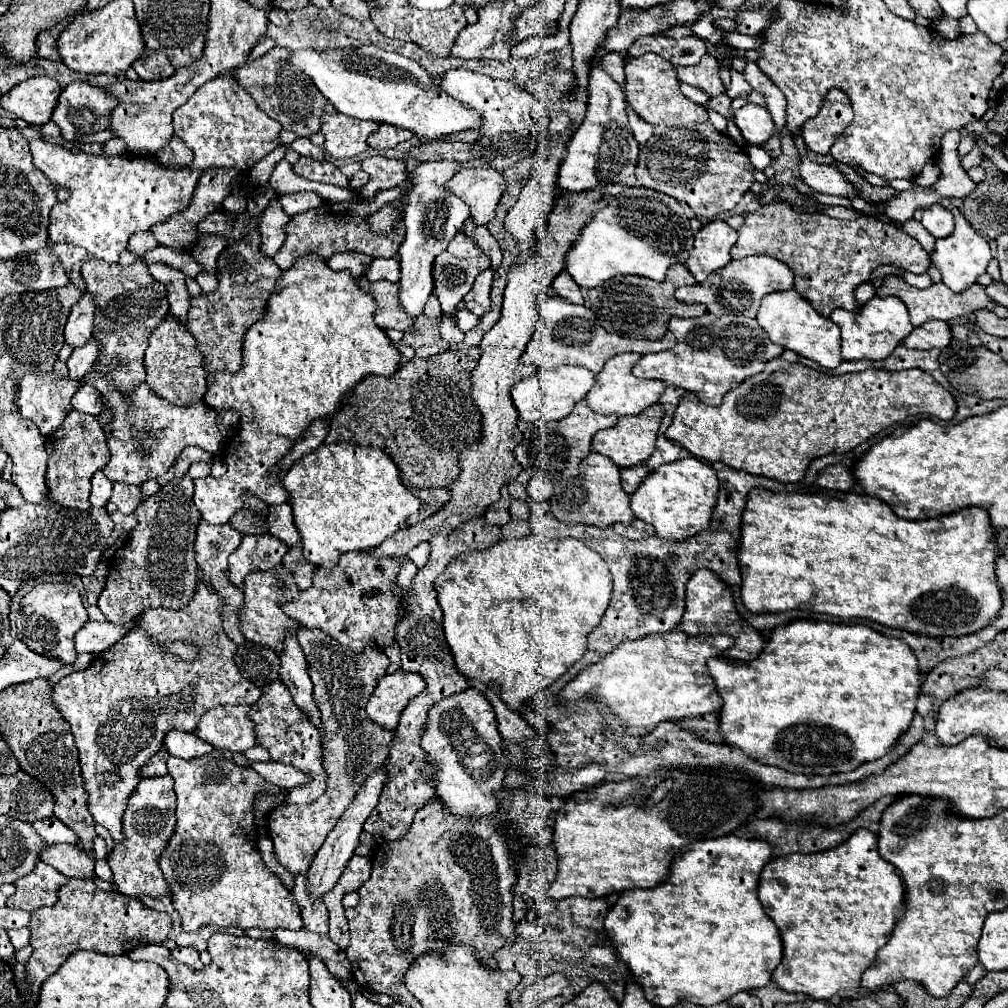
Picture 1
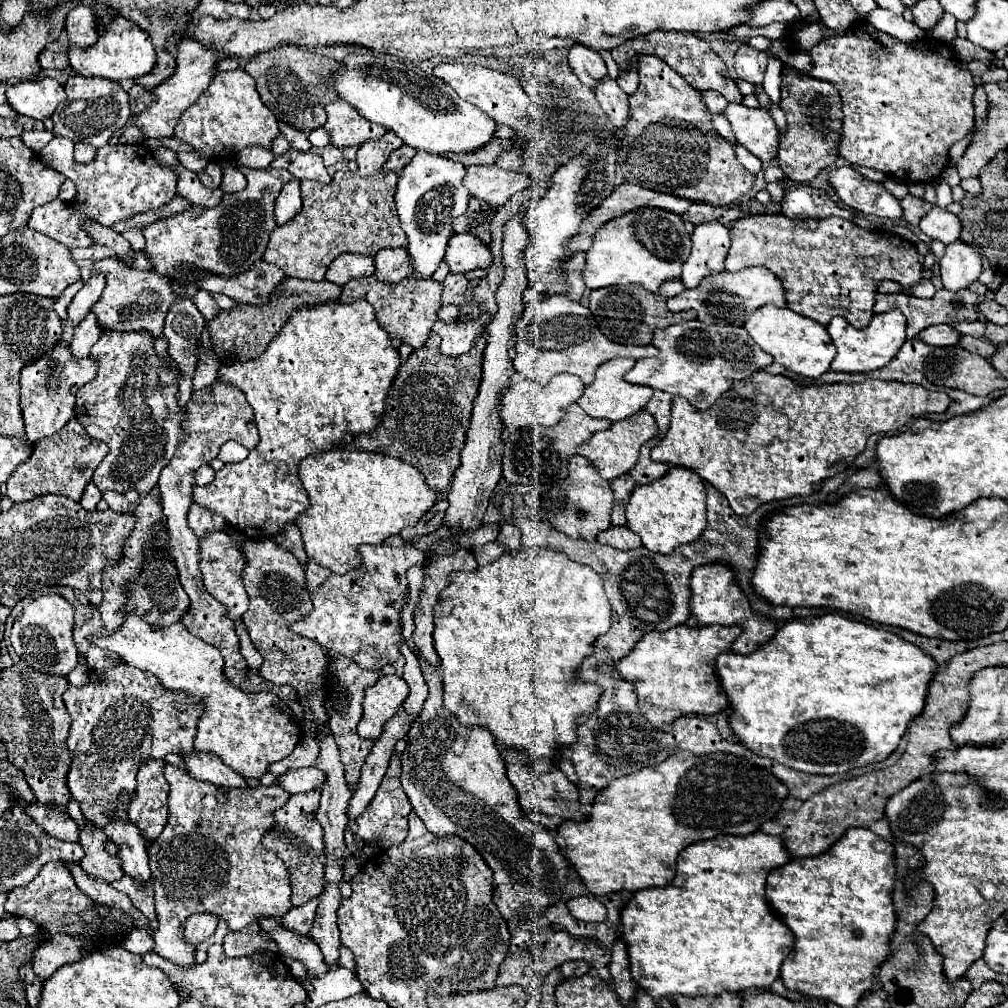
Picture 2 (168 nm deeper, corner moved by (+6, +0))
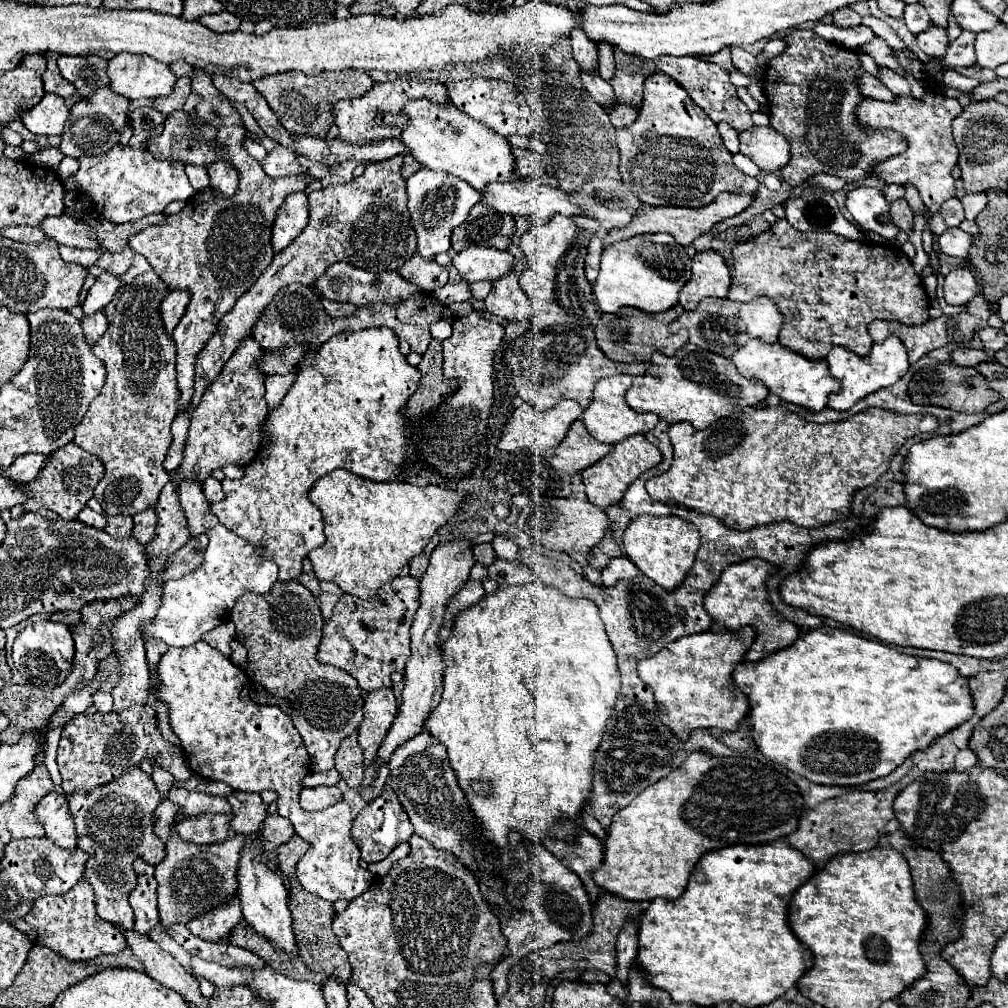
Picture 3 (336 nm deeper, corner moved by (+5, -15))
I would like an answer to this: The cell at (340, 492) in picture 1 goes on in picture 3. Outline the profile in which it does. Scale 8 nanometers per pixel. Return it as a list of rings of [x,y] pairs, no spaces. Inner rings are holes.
[[[346,470],[322,476],[310,490],[310,500],[322,510],[326,534],[326,544],[308,554],[316,578],[334,582],[346,594],[362,600],[374,598],[378,588],[396,578],[442,526],[456,520],[458,506],[466,496],[436,485],[420,488],[402,480],[368,482]]]

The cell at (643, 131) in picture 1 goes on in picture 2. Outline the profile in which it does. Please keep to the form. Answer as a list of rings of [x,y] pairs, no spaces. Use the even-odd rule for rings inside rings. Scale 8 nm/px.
[[[611,77],[603,79],[601,85],[595,89],[595,97],[601,109],[607,113],[609,121],[617,129],[625,129],[629,121],[629,103],[627,103],[627,93],[623,93],[617,87],[617,81],[613,81]]]

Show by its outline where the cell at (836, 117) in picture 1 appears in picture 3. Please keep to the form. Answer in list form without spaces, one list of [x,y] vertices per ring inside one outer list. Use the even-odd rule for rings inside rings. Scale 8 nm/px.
[[[794,30],[786,38],[788,48],[772,58],[764,72],[764,94],[768,98],[768,110],[770,110],[770,126],[786,136],[790,142],[790,162],[782,168],[782,178],[790,186],[800,186],[814,174],[832,174],[846,182],[864,180],[874,172],[874,164],[884,162],[892,156],[898,156],[906,150],[904,136],[898,136],[898,132],[892,130],[870,130],[864,128],[856,120],[856,108],[864,100],[864,94],[860,94],[858,86],[854,84],[860,74],[862,66],[856,56],[856,52],[826,42],[820,38],[814,30]]]

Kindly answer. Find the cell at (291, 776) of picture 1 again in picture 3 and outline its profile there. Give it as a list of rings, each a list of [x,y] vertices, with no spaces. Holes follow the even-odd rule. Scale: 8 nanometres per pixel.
[[[318,786],[318,788],[302,788],[300,806],[304,810],[324,810],[342,800],[342,790],[338,786]]]

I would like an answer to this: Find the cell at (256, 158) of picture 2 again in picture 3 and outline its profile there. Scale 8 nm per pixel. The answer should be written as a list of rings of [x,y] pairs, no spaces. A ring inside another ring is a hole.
[[[244,140],[242,142],[242,148],[252,156],[252,158],[256,158],[256,160],[262,160],[262,158],[266,158],[266,150],[264,150],[264,146],[260,146],[258,142],[254,142],[254,140]]]

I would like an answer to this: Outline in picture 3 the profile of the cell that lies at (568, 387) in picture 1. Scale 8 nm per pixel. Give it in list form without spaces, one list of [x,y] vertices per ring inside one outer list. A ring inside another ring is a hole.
[[[562,400],[556,408],[546,410],[546,412],[540,412],[540,410],[536,410],[536,408],[532,408],[530,404],[524,402],[524,404],[520,404],[520,406],[512,412],[512,416],[508,418],[508,422],[506,422],[506,426],[504,426],[504,432],[502,432],[502,438],[500,438],[500,442],[496,444],[496,448],[498,448],[500,452],[502,452],[502,450],[514,452],[514,450],[518,450],[518,448],[530,448],[530,450],[538,450],[538,452],[552,450],[552,448],[556,448],[556,446],[564,440],[564,436],[566,436],[570,424],[572,424],[576,418],[580,418],[580,414],[582,414],[582,406],[580,406],[576,400]]]

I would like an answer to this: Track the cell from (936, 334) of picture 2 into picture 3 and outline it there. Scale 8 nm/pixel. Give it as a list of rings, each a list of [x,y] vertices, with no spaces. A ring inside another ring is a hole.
[[[960,348],[952,352],[952,362],[958,366],[978,366],[982,362],[992,362],[994,358],[988,356],[984,350],[972,350],[972,348]]]

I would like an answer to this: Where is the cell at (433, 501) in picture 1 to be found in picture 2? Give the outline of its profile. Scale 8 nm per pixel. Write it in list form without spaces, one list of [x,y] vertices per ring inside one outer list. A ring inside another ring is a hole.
[[[439,499],[439,501],[435,501],[435,505],[427,511],[427,515],[425,515],[423,519],[419,519],[417,525],[413,525],[413,527],[405,527],[405,529],[401,531],[403,541],[407,541],[407,539],[411,541],[413,537],[421,537],[421,535],[429,535],[429,533],[433,533],[433,531],[443,523],[443,517],[445,517],[447,507],[449,507],[447,499]]]

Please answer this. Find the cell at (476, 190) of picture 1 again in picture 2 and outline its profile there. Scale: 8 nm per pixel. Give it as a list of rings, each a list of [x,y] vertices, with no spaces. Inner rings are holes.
[[[471,165],[471,167],[467,167],[463,185],[467,187],[471,197],[485,201],[497,209],[497,207],[505,205],[513,193],[529,187],[529,179],[521,173],[505,171],[499,167]]]

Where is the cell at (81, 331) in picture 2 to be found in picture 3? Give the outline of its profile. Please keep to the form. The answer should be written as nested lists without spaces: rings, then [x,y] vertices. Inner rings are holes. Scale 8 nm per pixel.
[[[104,310],[102,312],[96,312],[92,316],[84,316],[82,318],[82,328],[84,328],[84,334],[86,334],[86,340],[90,346],[96,344],[96,340],[106,332],[108,328],[108,320],[106,320],[106,314]]]

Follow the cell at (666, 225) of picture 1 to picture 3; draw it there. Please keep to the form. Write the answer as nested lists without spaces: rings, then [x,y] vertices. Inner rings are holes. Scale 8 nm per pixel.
[[[640,234],[606,246],[600,262],[600,276],[594,284],[596,304],[602,312],[616,314],[624,306],[648,314],[666,312],[678,304],[678,292],[690,280],[690,258],[686,248],[668,234]]]

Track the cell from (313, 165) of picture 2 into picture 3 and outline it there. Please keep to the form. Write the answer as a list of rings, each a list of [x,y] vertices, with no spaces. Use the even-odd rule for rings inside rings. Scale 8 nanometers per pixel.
[[[276,144],[272,152],[268,152],[268,156],[264,160],[260,160],[260,166],[264,168],[264,172],[270,178],[282,178],[282,176],[290,176],[290,174],[302,174],[306,172],[300,164],[298,164],[298,156],[292,154],[292,150]]]

